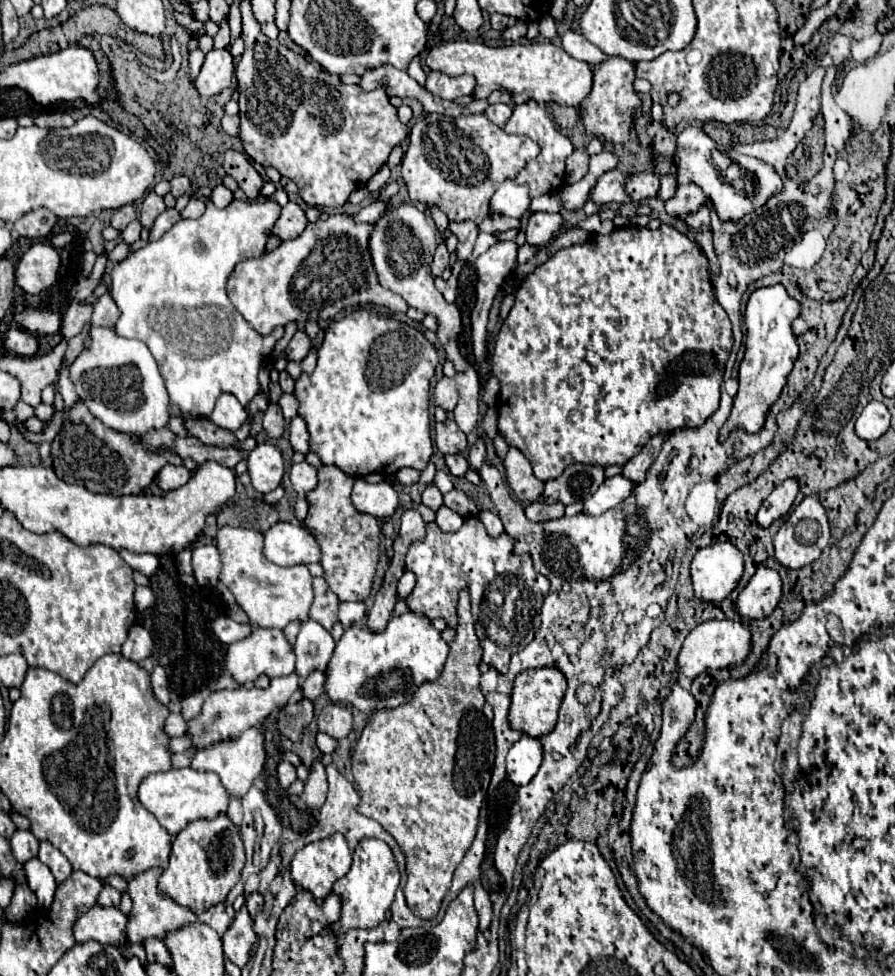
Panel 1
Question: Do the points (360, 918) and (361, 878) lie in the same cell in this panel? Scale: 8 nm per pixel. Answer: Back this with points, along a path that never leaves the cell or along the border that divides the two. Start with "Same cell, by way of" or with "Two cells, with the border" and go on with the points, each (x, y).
Same cell, by way of (364, 899)

